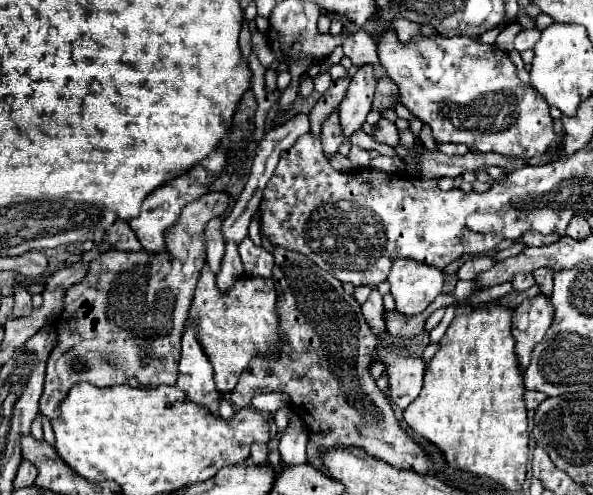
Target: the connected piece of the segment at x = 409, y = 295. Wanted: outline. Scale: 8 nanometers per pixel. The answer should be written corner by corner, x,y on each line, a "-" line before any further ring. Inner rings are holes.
399,258
399,262
393,262
387,280
391,284
397,312
403,316
415,316
441,292
443,272
435,270
435,266
423,266
423,262

